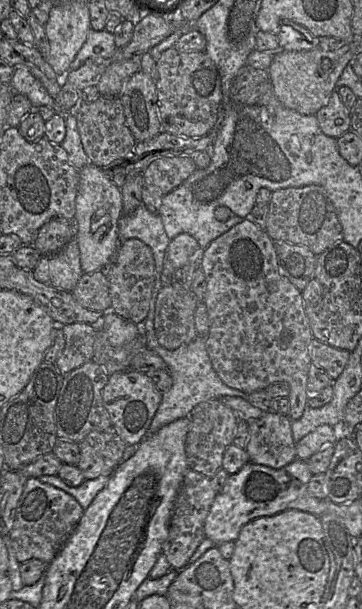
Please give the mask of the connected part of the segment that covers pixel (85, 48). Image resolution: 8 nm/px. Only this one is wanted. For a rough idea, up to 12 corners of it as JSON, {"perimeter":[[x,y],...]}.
{"perimeter":[[89,29],[70,64],[76,70],[89,59],[109,58],[116,49],[114,34]]}

